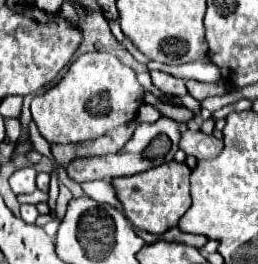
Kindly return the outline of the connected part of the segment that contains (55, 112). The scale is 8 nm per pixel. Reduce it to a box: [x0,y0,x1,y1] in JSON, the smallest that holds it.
[31,52,143,144]

